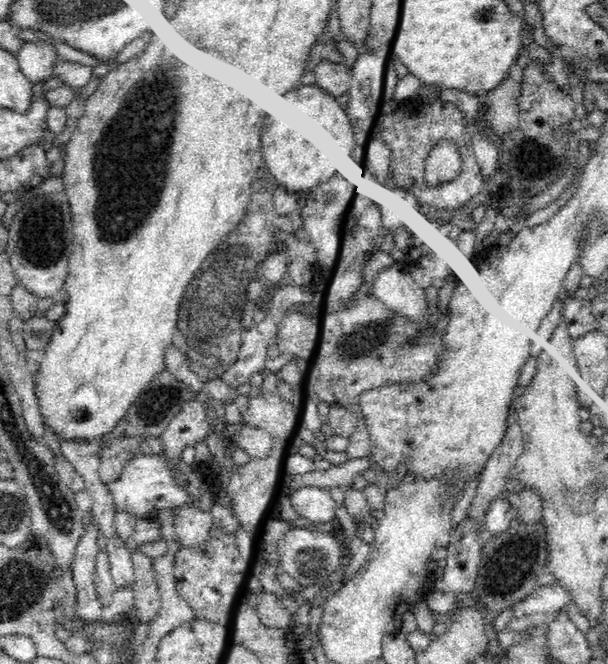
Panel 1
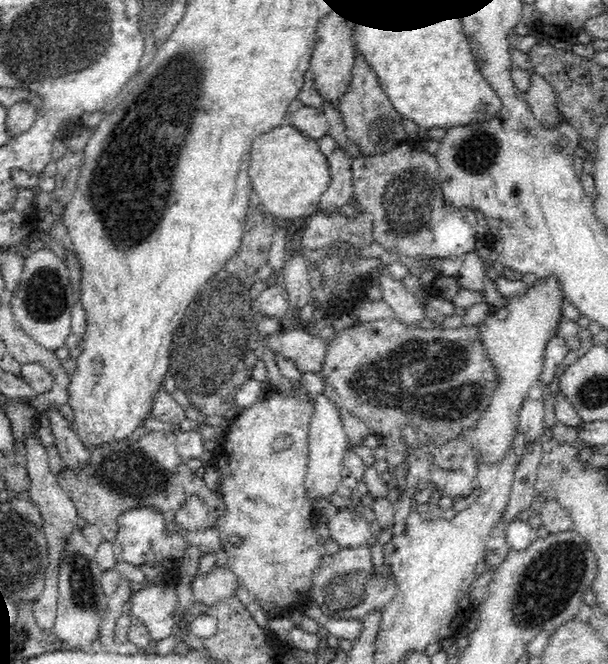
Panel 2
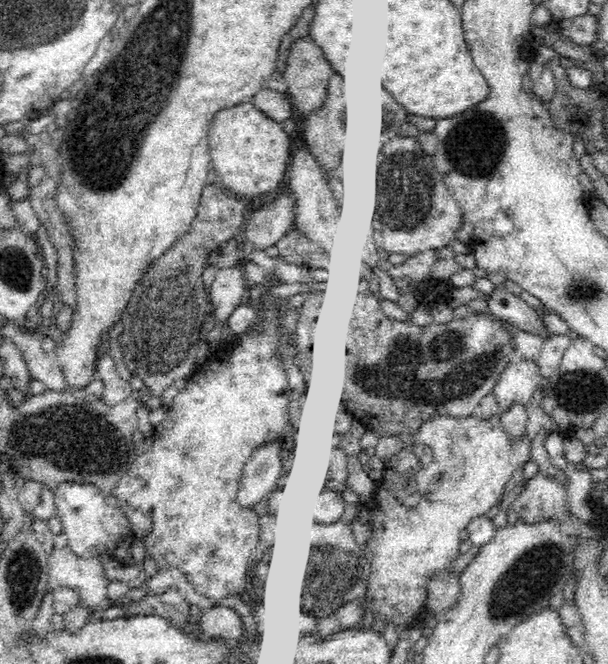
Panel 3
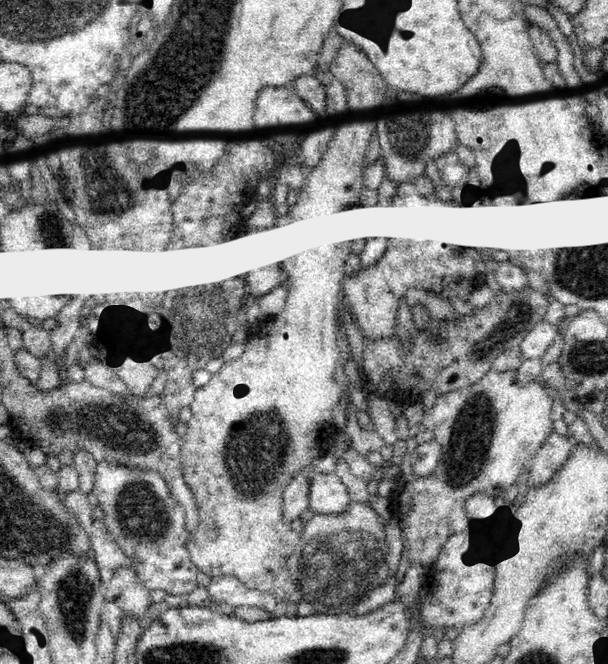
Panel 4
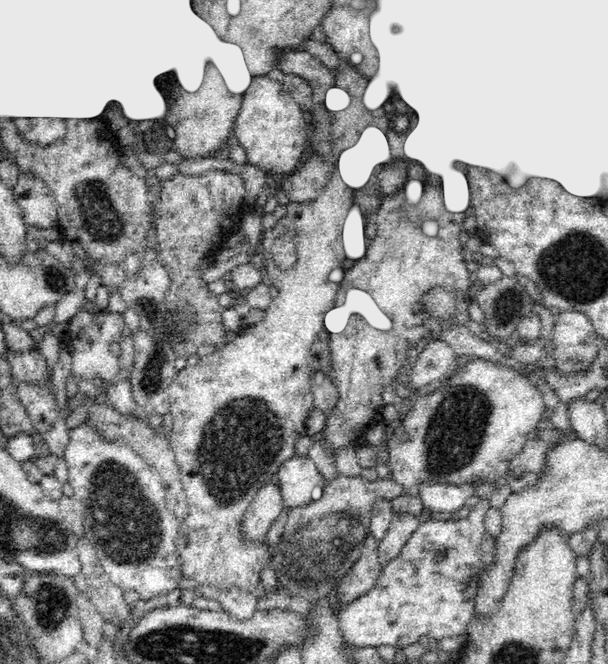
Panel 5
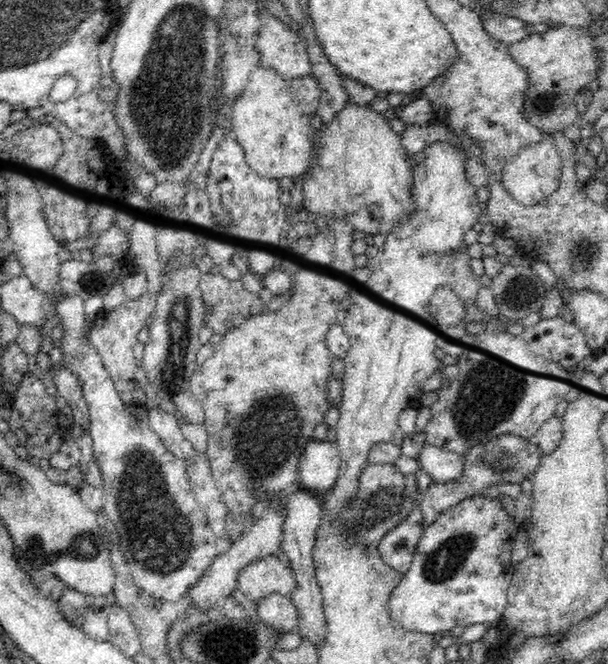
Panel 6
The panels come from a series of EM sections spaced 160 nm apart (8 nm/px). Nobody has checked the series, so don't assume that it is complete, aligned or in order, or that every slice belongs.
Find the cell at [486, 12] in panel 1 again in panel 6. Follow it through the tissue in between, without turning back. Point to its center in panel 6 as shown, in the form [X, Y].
[372, 26]

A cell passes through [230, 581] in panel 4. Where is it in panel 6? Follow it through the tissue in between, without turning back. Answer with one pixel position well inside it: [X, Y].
[278, 609]

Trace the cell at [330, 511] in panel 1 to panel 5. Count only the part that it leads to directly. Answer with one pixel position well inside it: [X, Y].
[301, 483]

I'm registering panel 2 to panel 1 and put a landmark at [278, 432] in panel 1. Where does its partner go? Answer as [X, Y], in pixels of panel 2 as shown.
[280, 461]

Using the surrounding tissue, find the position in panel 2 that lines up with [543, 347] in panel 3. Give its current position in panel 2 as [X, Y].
[558, 344]

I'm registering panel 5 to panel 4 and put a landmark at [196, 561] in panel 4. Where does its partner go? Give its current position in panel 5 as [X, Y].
[171, 553]

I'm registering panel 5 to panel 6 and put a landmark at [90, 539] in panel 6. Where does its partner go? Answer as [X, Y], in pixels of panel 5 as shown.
[64, 537]

